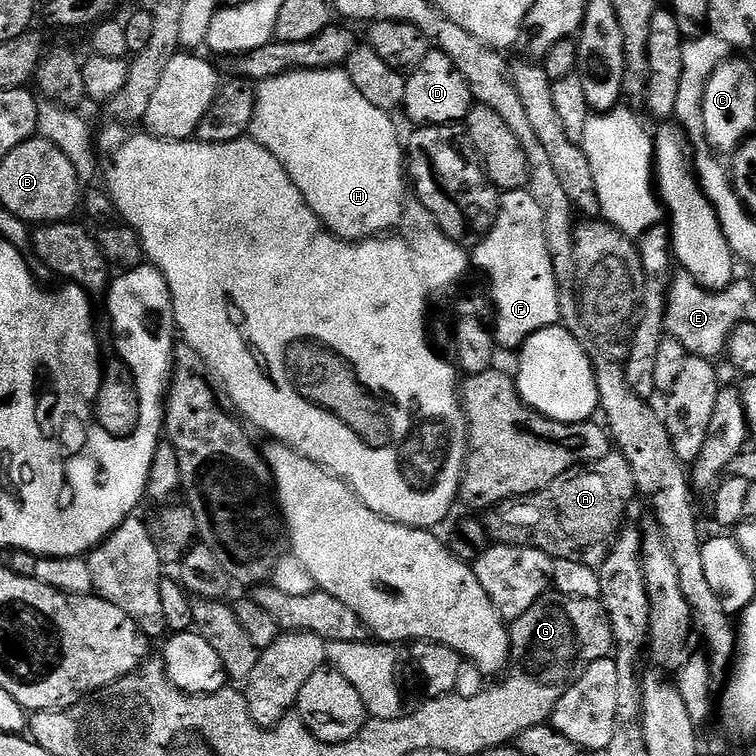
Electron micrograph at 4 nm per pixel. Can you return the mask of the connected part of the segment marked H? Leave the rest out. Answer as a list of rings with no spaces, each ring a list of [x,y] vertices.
[[[340,68],[298,70],[259,81],[250,136],[282,162],[286,174],[328,231],[339,240],[366,240],[391,233],[404,212],[406,152],[392,119],[389,113],[366,102],[347,71]]]

